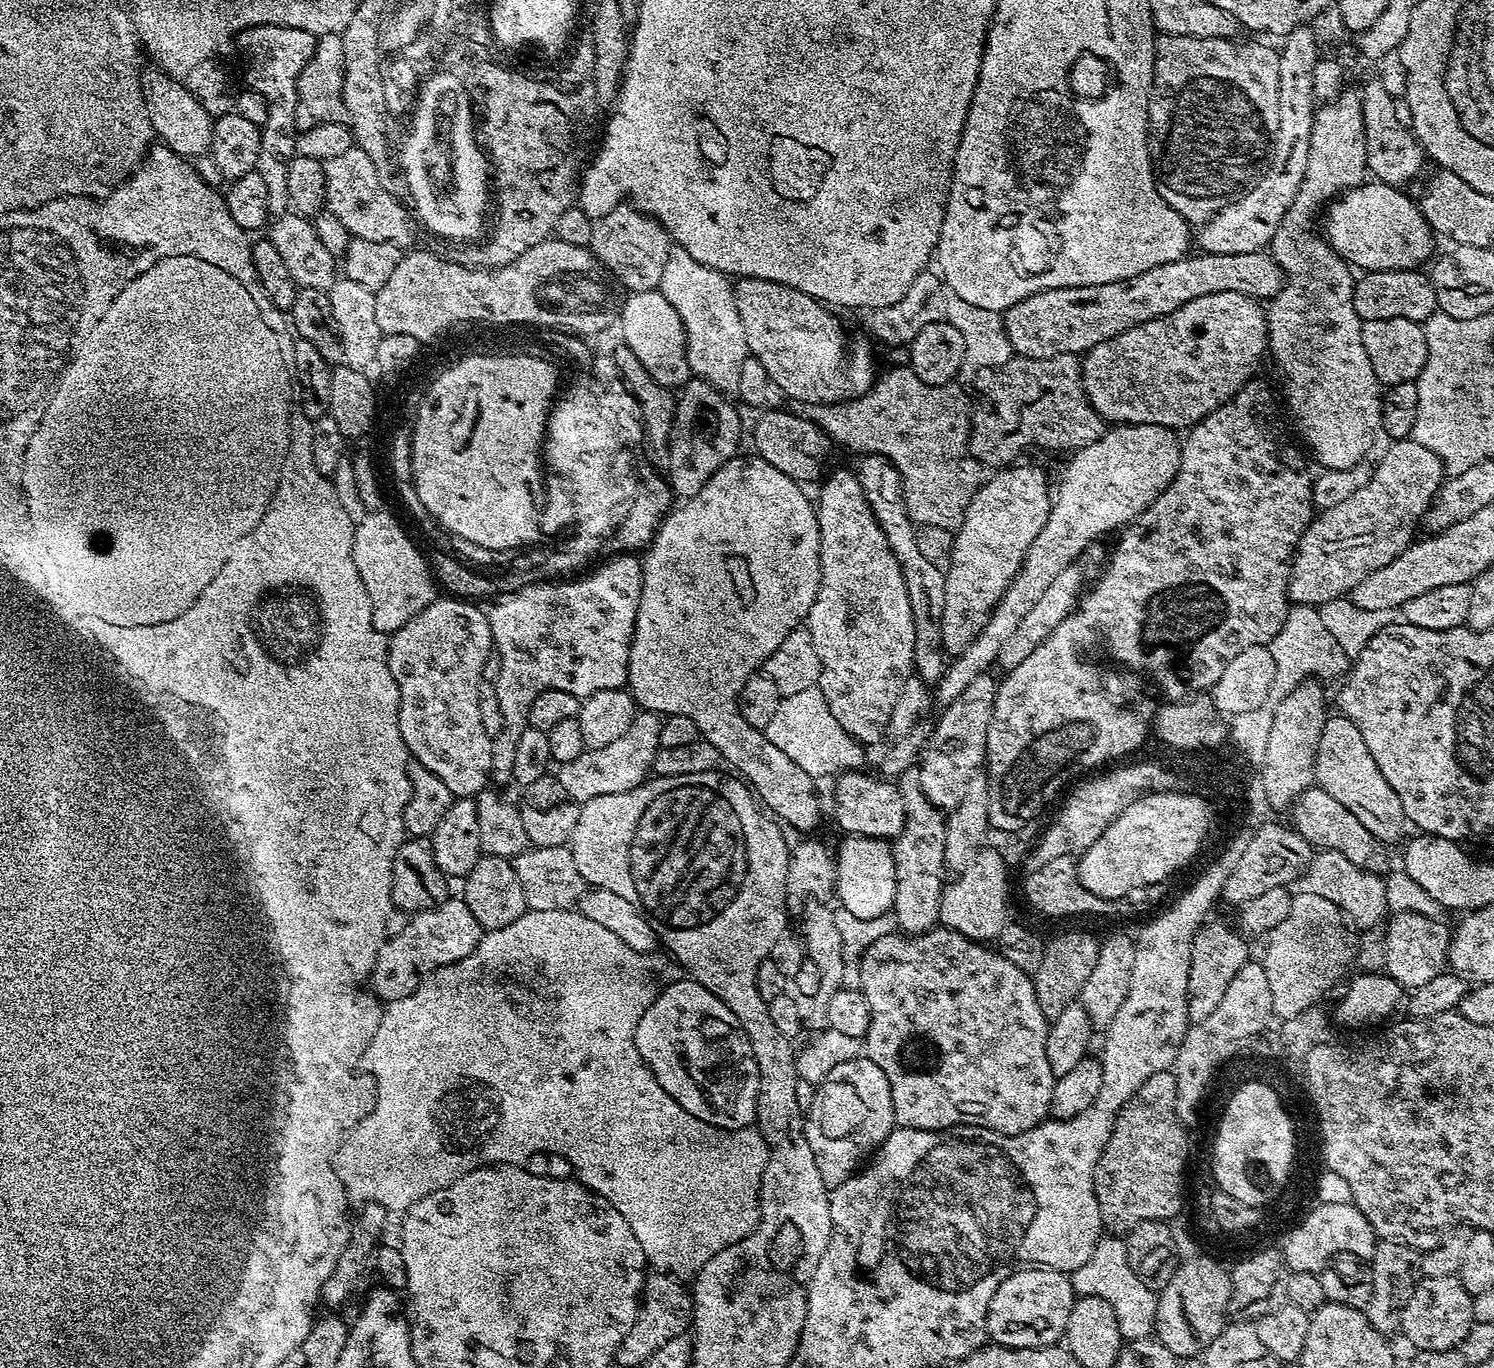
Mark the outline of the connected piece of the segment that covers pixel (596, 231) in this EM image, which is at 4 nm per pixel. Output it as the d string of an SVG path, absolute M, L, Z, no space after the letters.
M631 202L616 204L610 214L598 218L592 226L592 255L608 271L613 281L621 289L628 288L629 293L659 289L666 254L672 246L668 232L655 216L646 215Z

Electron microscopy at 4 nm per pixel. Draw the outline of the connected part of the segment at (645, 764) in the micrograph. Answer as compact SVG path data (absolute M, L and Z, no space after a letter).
M637 711L634 722L622 738L608 743L604 748L589 748L574 762L559 765L558 779L571 800L583 802L593 800L602 794L622 794L634 790L644 783L652 771L652 763L659 750L658 734L662 731L662 719L657 713Z

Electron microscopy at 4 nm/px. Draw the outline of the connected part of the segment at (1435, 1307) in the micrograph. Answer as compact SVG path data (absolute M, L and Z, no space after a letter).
M1456 1276L1446 1278L1423 1277L1417 1283L1410 1302L1400 1315L1399 1331L1413 1344L1413 1349L1429 1352L1430 1350L1459 1349L1466 1330L1474 1323L1472 1318L1472 1295L1462 1286Z

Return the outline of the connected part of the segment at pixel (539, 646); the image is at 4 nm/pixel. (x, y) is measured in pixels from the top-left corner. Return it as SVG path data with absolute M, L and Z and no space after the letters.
M621 554L615 558L609 559L607 562L601 563L597 572L589 571L585 580L581 578L572 578L567 582L537 582L531 586L525 586L519 592L513 592L505 595L503 598L497 599L492 609L487 609L486 615L490 622L490 630L492 631L492 639L494 641L495 655L500 658L500 676L496 680L496 693L498 694L498 706L502 710L502 730L495 736L492 741L492 771L490 773L493 781L498 783L509 783L512 780L512 767L514 766L514 750L518 738L522 734L522 730L528 727L528 711L530 710L530 702L534 702L534 698L542 690L566 690L570 694L578 697L589 696L598 690L614 690L615 688L623 688L628 682L628 659L630 658L630 646L632 645L632 635L634 634L634 626L636 625L636 615L638 614L638 606L640 605L640 595L642 594L642 578L644 577L644 569L641 561L632 554Z

